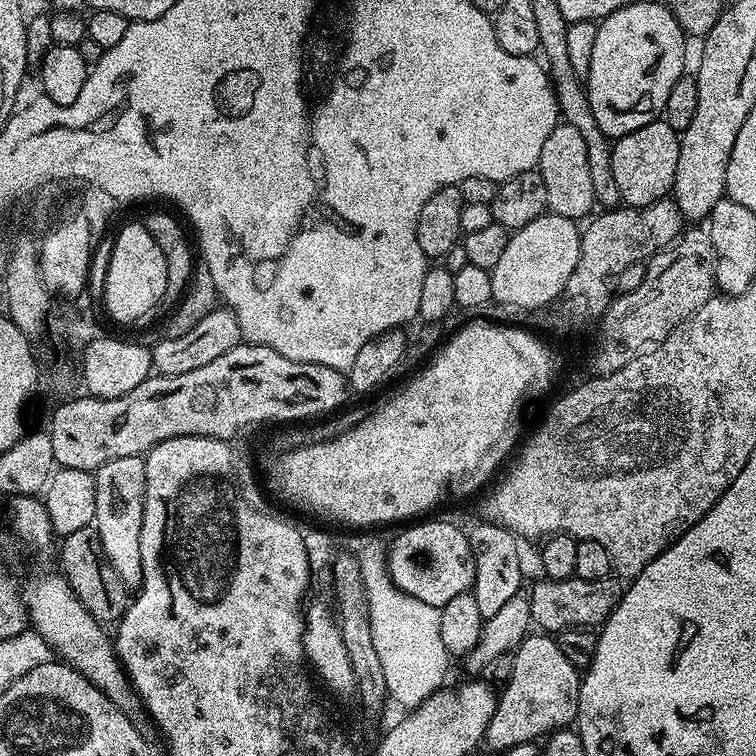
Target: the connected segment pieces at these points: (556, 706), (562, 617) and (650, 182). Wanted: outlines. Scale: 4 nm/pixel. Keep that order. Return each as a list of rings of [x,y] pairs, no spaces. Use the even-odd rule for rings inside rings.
[[[535,634],[525,636],[520,647],[516,649],[513,655],[513,669],[510,678],[499,693],[496,709],[488,723],[482,744],[485,749],[488,747],[496,754],[503,754],[510,746],[539,741],[553,732],[567,729],[576,723],[581,673],[566,658],[566,654],[562,654],[555,638],[548,634],[536,635],[540,636],[535,636]]]
[[[540,578],[540,581],[533,586],[532,592],[527,593],[527,598],[533,625],[545,633],[559,634],[566,628],[592,630],[603,625],[608,615],[616,608],[621,595],[622,584],[616,578],[598,581],[584,581],[577,578],[571,580]]]
[[[657,118],[617,139],[612,145],[612,165],[614,182],[618,182],[620,199],[629,208],[645,208],[665,199],[674,186],[674,174],[678,170],[680,153],[680,133]]]

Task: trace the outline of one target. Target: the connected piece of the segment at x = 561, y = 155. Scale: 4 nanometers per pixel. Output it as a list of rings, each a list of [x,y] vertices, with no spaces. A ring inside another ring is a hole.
[[[563,122],[557,123],[554,130],[550,132],[550,137],[542,144],[542,154],[539,155],[536,168],[542,174],[548,209],[553,215],[584,220],[593,213],[596,195],[591,185],[586,142],[574,126]]]

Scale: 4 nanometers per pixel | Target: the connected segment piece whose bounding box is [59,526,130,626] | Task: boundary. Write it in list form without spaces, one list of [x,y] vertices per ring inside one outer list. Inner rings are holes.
[[[89,526],[82,530],[74,530],[74,534],[63,537],[60,544],[60,568],[65,580],[74,590],[74,594],[86,606],[86,610],[101,625],[108,626],[119,621],[130,603],[129,589],[118,578],[114,566],[105,558],[102,550],[102,538],[98,538],[95,527]]]

